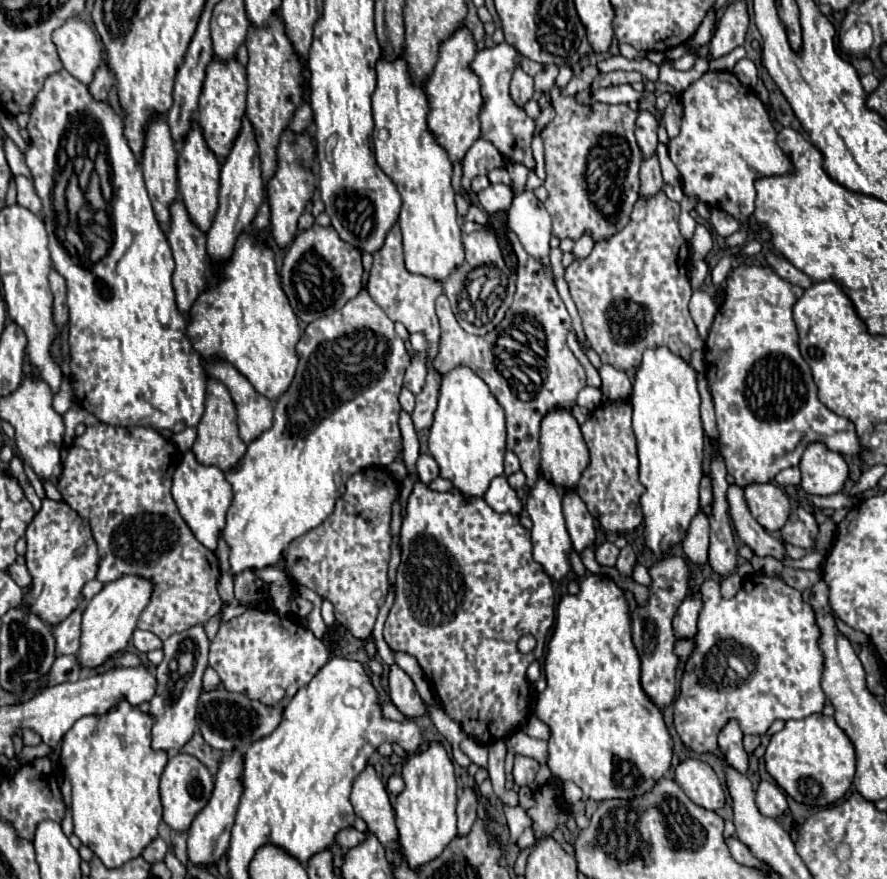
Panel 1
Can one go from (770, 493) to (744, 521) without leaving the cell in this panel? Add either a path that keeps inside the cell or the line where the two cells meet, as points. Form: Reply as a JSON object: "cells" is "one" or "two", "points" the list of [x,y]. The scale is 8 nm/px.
{"cells":"two","points":[[744,489],[744,496],[752,516],[754,516],[758,524],[766,532],[778,536]]}

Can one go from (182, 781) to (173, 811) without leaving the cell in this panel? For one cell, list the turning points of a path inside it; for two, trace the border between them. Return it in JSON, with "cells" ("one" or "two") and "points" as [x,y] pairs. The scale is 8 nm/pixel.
{"cells":"one","points":[[175,809]]}

